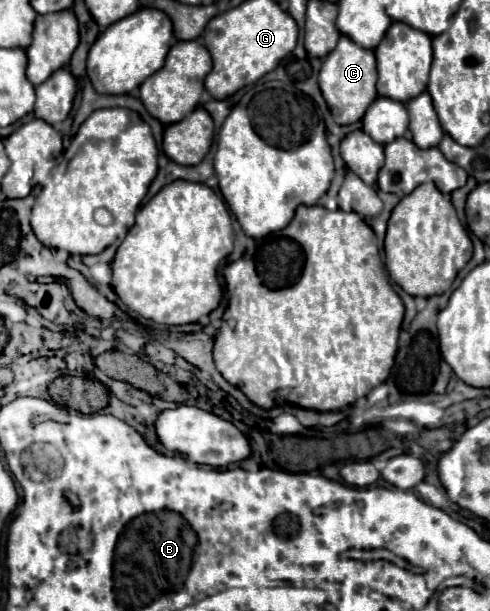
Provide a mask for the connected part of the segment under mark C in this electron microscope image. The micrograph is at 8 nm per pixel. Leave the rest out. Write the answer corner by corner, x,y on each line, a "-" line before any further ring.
342,36
336,48
324,58
318,74
318,84
336,124
358,122
376,94
376,58
372,50
362,48
352,38

